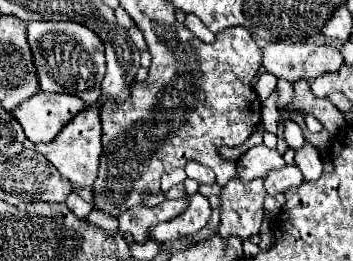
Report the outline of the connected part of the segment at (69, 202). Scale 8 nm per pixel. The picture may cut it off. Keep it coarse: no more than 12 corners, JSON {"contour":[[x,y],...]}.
{"contour":[[70,192],[66,206],[74,216],[88,218],[92,204],[84,202],[76,192]]}

